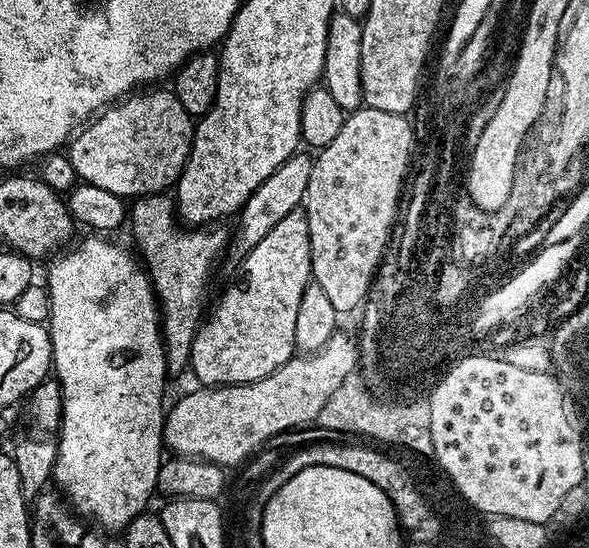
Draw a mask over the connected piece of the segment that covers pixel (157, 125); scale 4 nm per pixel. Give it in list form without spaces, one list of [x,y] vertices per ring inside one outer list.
[[[165,86],[134,91],[108,105],[68,141],[67,155],[71,166],[75,166],[78,181],[111,190],[111,194],[122,198],[161,194],[176,185],[181,171],[185,169],[185,163],[189,161],[195,120],[187,114],[187,110],[183,110],[183,102],[179,102],[172,90],[161,87]]]

